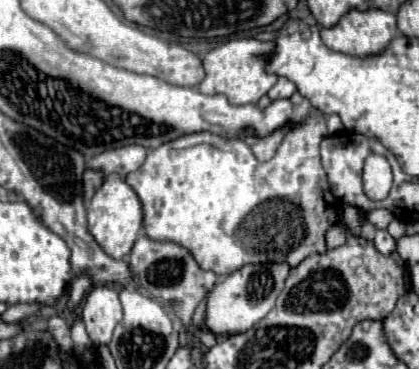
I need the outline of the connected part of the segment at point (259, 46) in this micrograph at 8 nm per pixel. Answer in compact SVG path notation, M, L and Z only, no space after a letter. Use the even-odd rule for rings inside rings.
M231 39L217 45L203 59L207 77L201 81L199 91L221 93L233 105L257 103L277 83L277 75L271 75L265 71L265 65L269 63L273 51L275 51L273 41L259 41L259 39Z

